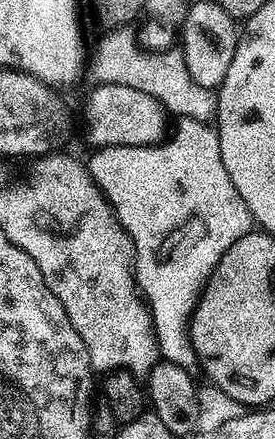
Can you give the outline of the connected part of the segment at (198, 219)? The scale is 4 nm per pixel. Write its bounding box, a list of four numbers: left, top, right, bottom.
[87,128,252,386]

